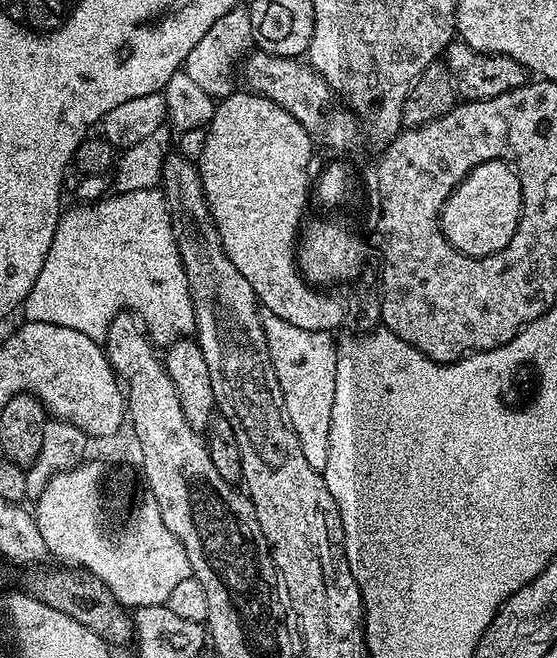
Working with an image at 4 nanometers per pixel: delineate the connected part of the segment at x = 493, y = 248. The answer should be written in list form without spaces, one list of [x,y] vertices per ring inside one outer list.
[[[487,160],[486,163],[480,163],[479,166],[472,168],[464,181],[452,191],[440,214],[440,226],[444,237],[460,253],[478,258],[492,256],[496,252],[501,252],[512,241],[514,230],[520,224],[522,208],[523,196],[519,173],[507,161]]]

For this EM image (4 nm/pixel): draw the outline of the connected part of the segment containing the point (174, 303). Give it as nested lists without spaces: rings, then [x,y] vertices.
[[[159,187],[142,189],[136,195],[124,196],[124,199],[108,200],[108,203],[100,204],[100,207],[80,208],[72,212],[71,215],[65,216],[64,223],[54,230],[54,242],[50,242],[46,262],[42,262],[42,270],[38,270],[38,278],[34,282],[30,294],[23,302],[23,312],[25,321],[50,322],[54,326],[66,326],[70,330],[78,330],[78,334],[86,334],[86,338],[97,342],[103,341],[107,337],[110,322],[114,322],[114,318],[120,312],[130,312],[133,316],[138,317],[144,324],[153,345],[169,346],[181,337],[191,337],[196,330],[192,291],[188,285],[184,263],[176,245],[176,236],[172,230],[172,215],[168,211],[168,204],[163,191]]]

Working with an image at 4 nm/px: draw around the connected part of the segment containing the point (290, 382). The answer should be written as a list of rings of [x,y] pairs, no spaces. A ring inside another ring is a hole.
[[[271,314],[265,315],[263,321],[270,362],[286,405],[286,419],[296,431],[306,462],[322,474],[326,470],[326,458],[330,458],[330,414],[334,410],[337,341],[324,332],[291,325]]]

